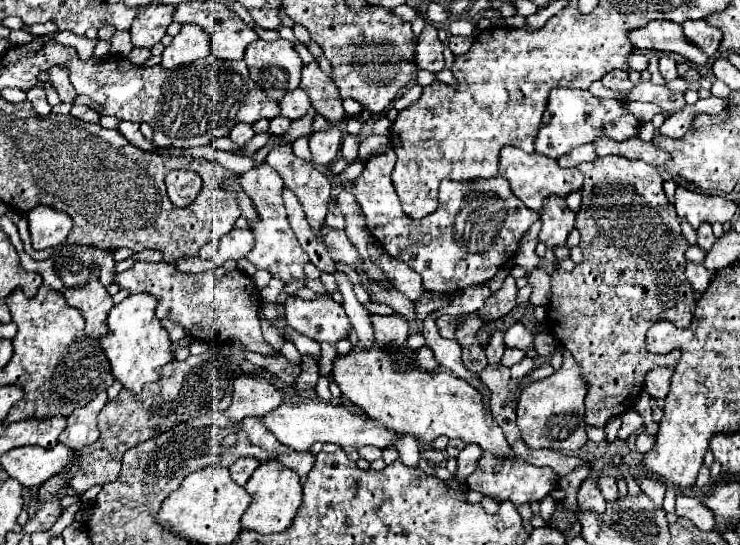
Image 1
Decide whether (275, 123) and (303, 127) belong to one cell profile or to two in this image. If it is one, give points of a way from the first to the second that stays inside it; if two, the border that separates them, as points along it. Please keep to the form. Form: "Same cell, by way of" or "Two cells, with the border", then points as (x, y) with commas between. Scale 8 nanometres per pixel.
Two cells, with the border (282, 138), (283, 135), (288, 131), (291, 121)

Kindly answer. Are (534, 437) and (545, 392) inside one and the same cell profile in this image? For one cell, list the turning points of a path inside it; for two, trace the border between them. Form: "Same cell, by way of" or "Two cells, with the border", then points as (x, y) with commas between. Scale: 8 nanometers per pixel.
Same cell, by way of (535, 435)

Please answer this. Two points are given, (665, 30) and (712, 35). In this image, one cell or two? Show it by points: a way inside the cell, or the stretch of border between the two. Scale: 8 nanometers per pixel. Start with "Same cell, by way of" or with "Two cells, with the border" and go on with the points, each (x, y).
Two cells, with the border (682, 25), (682, 30), (684, 31), (686, 38), (690, 40), (692, 44), (695, 44), (704, 54), (706, 54), (706, 56), (709, 56), (711, 59)

